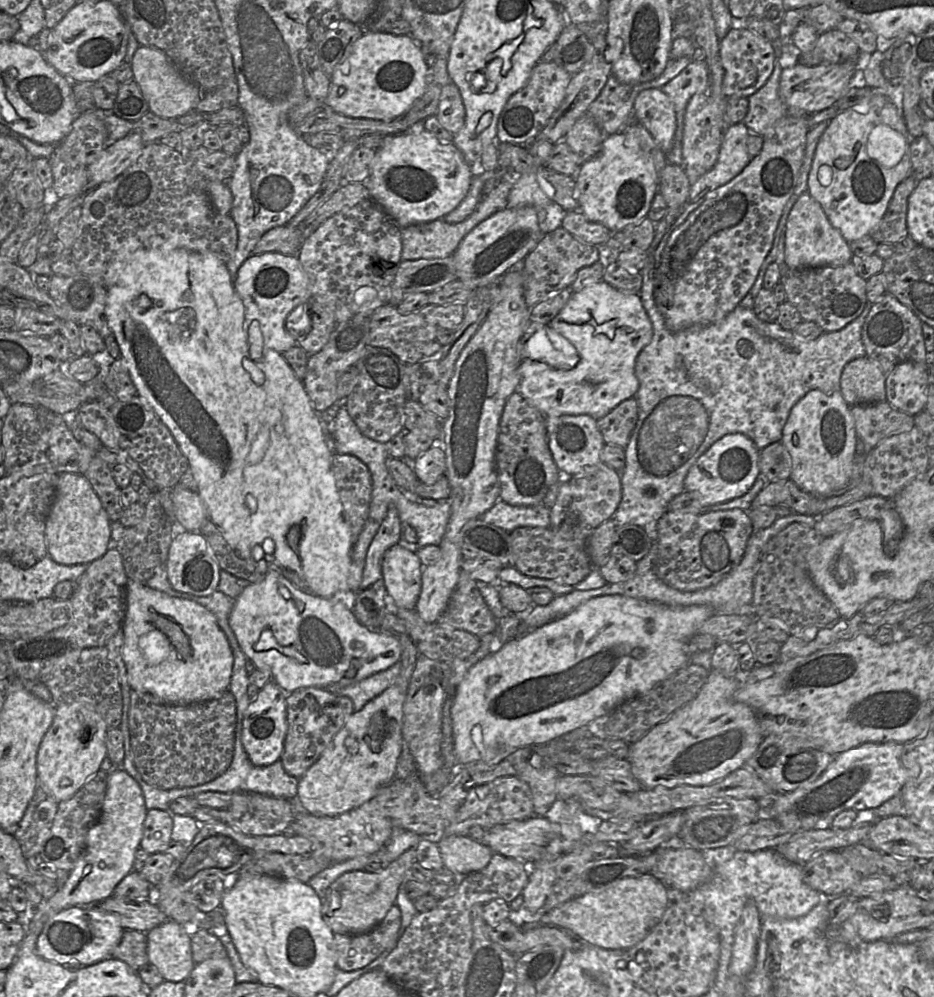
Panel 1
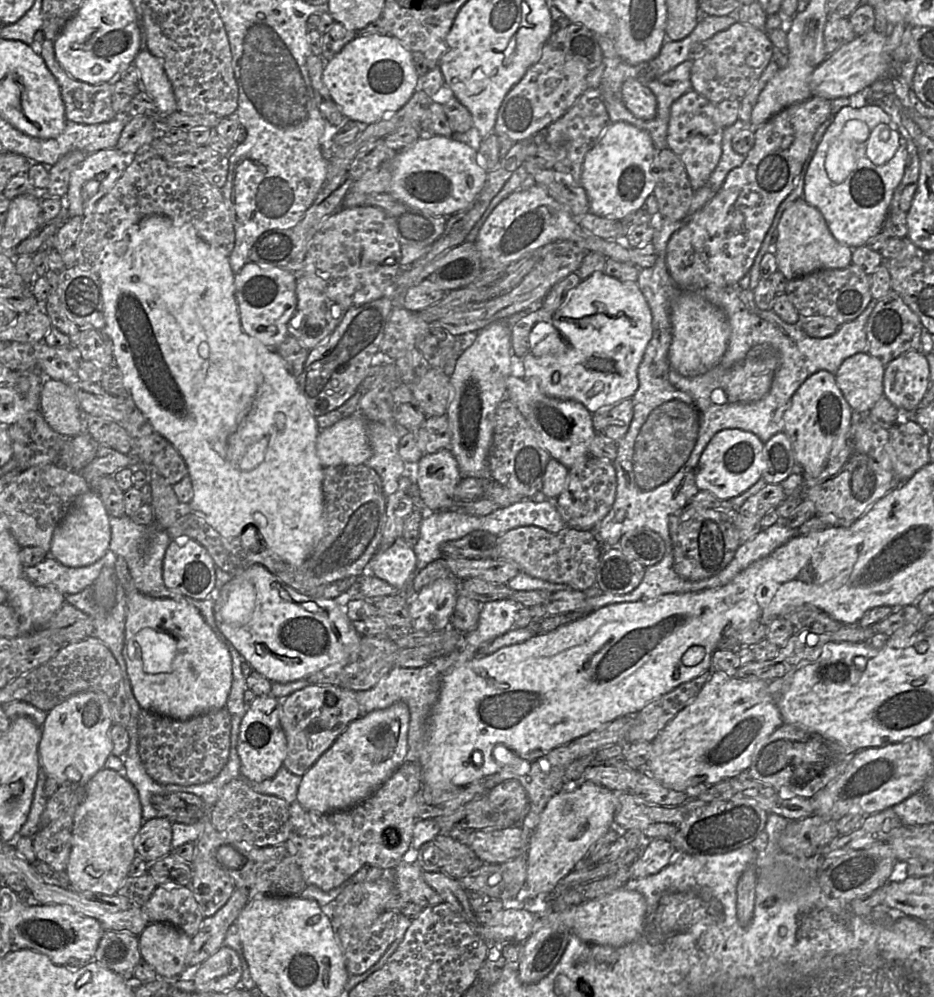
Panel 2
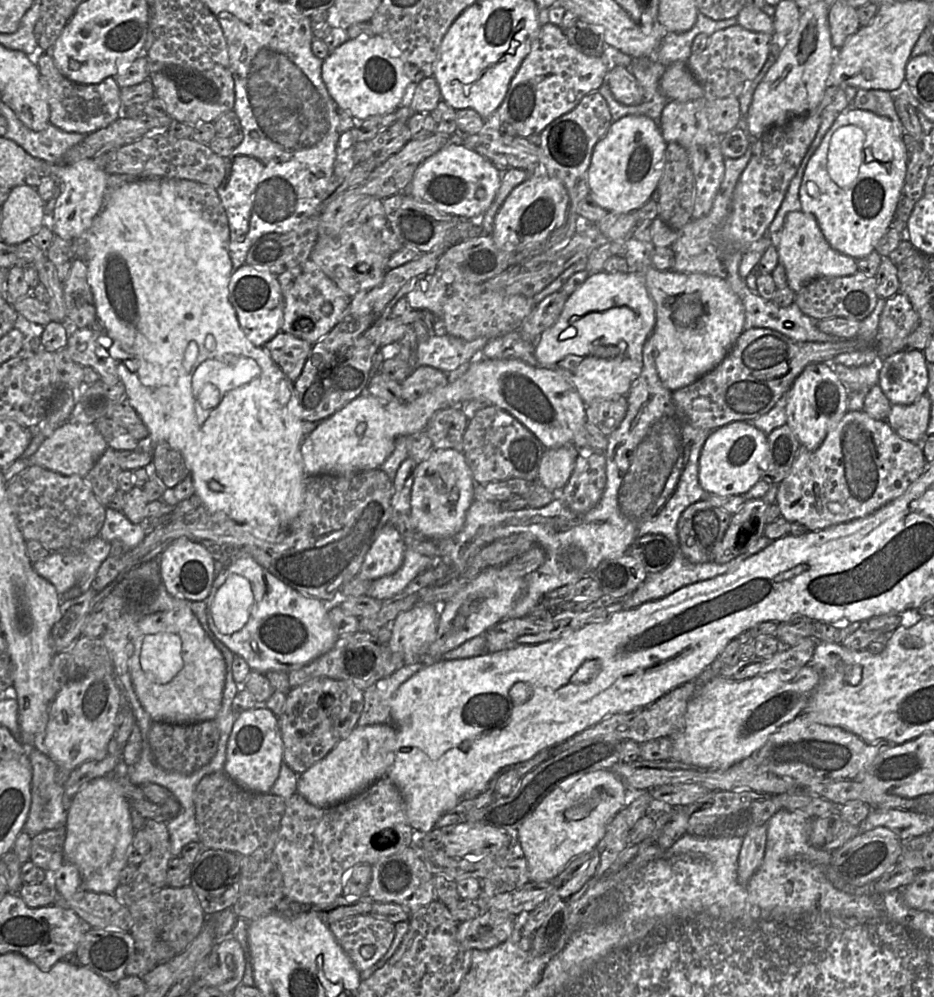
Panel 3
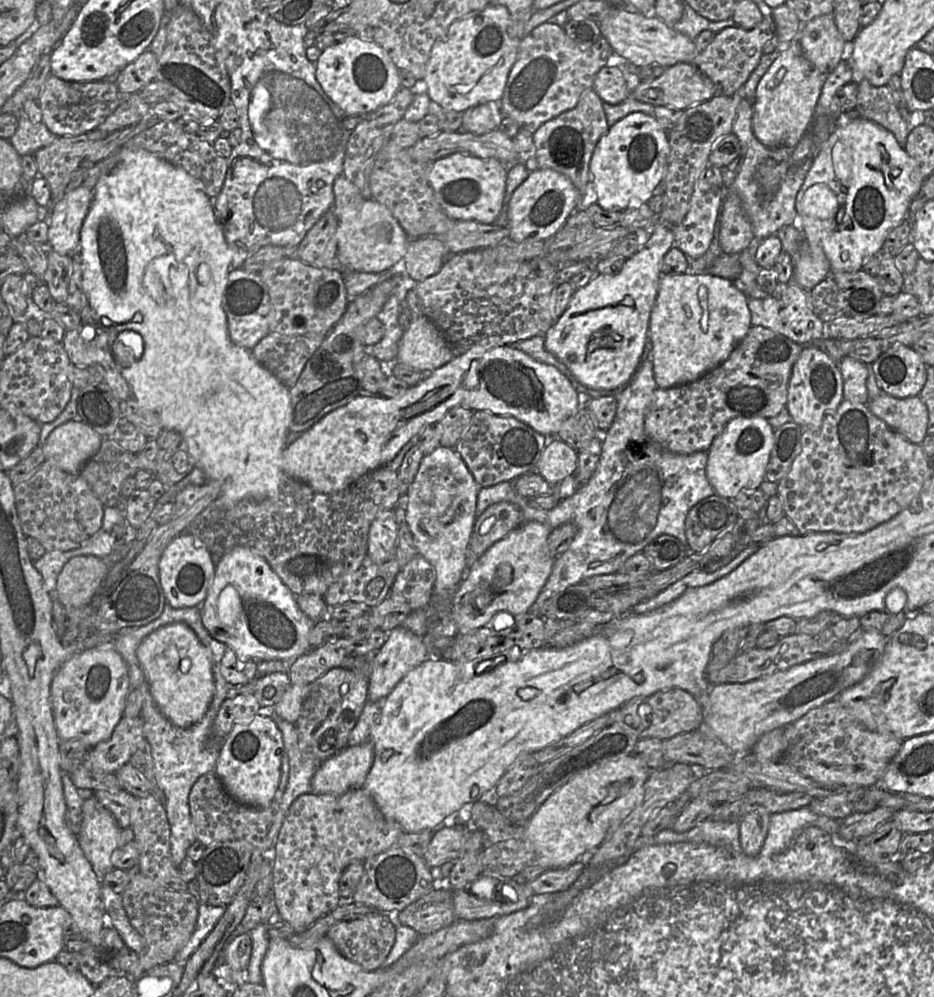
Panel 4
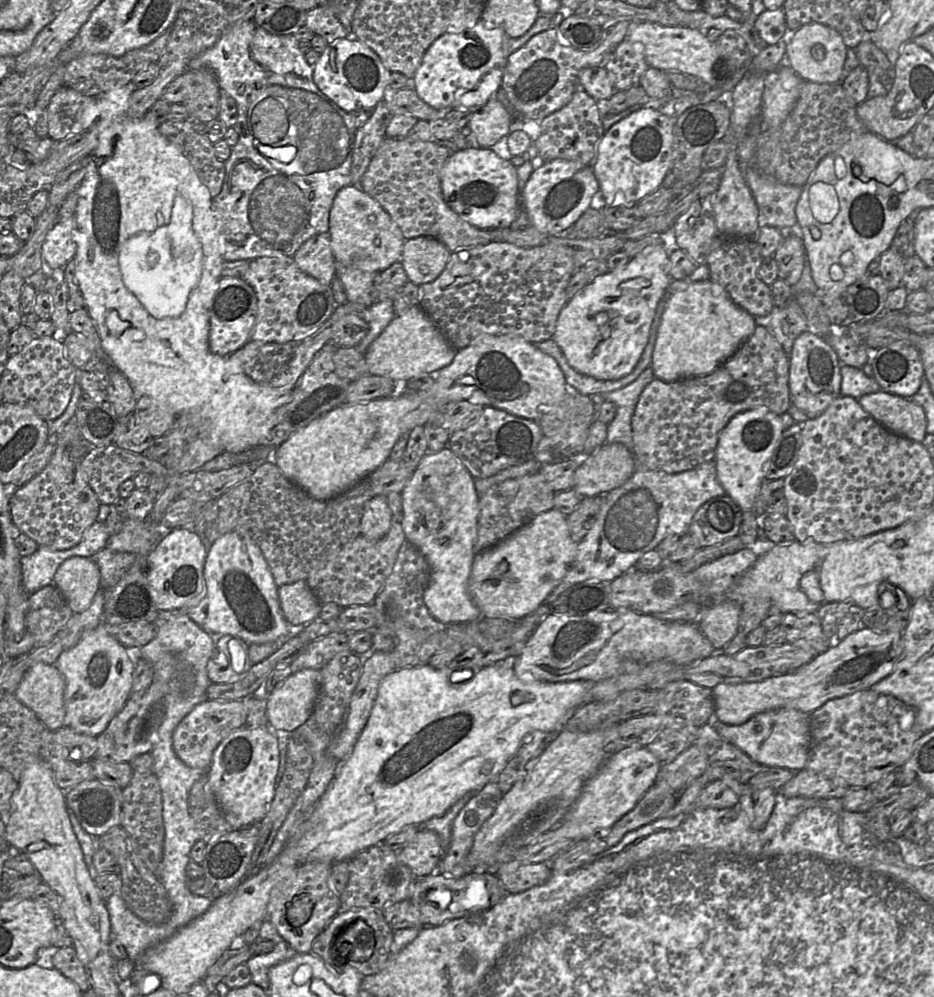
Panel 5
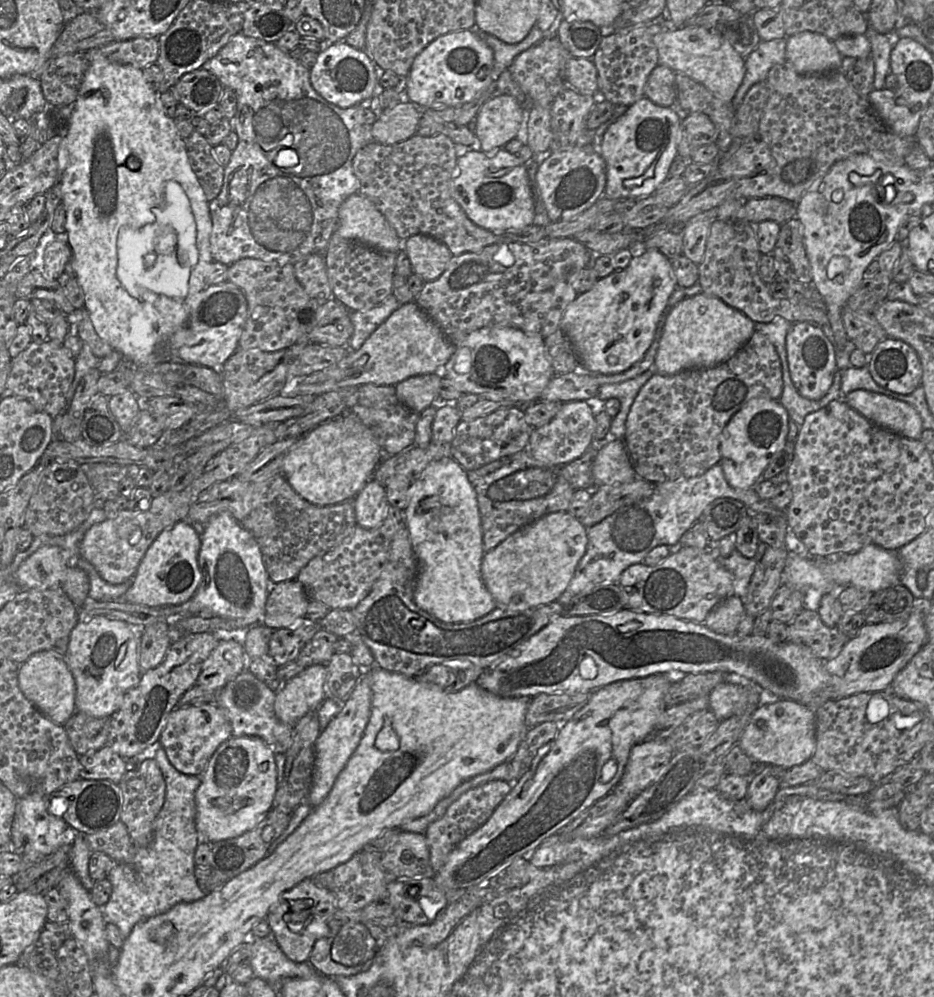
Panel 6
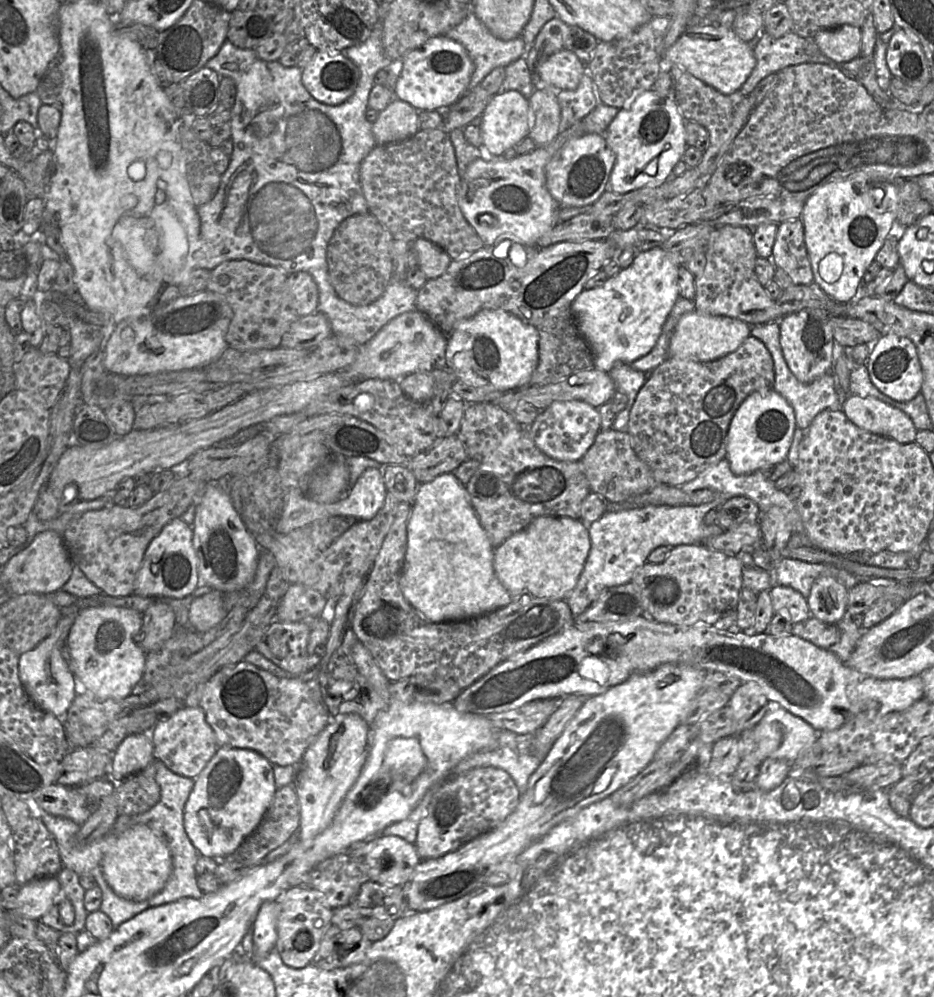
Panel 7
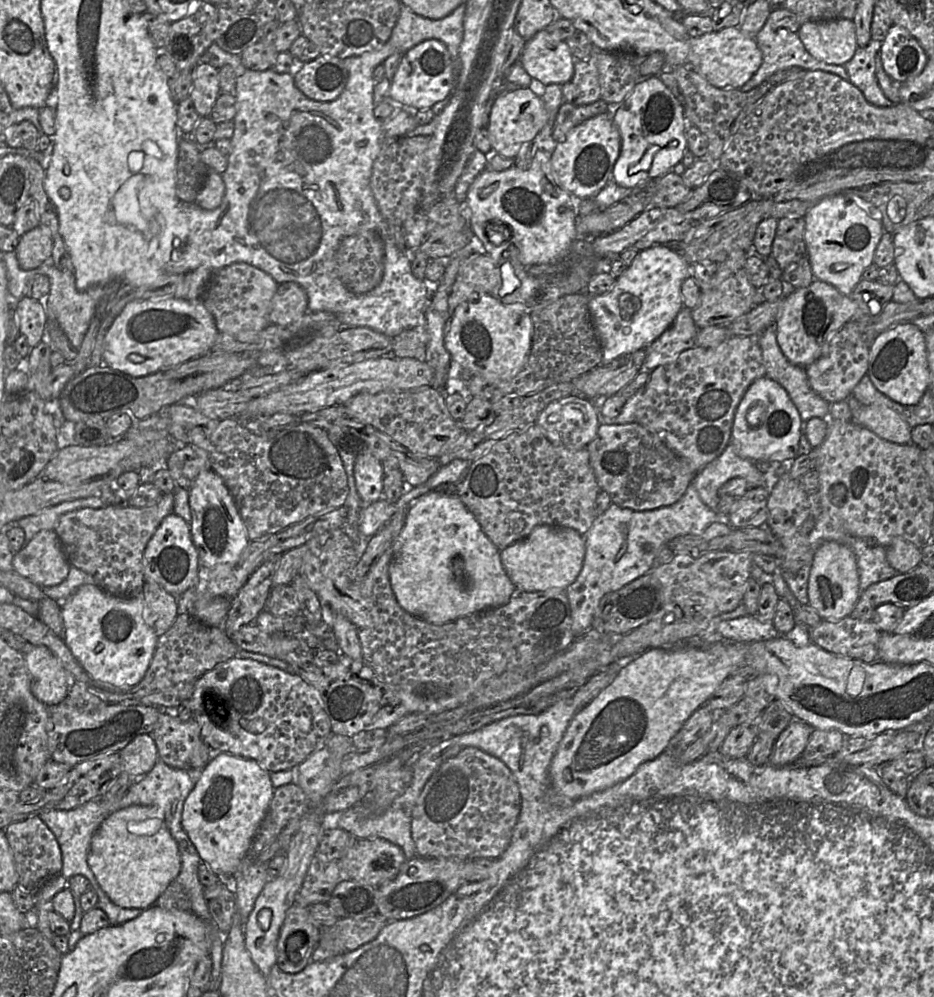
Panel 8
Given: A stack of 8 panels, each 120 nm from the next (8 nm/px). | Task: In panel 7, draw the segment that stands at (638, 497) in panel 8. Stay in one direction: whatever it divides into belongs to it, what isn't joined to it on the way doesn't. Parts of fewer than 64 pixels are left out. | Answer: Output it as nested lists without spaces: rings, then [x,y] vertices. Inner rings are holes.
[[[612,428],[600,430],[580,463],[591,491],[602,496],[607,503],[627,501],[658,484],[647,464],[636,455],[628,432]]]

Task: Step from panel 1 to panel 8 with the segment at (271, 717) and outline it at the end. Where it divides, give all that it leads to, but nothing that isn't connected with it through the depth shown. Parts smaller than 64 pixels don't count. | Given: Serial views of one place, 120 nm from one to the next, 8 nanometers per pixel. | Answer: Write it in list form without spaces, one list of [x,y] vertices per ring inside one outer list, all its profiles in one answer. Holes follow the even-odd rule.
[[[213,753],[213,758],[198,774],[195,786],[184,802],[182,828],[201,861],[219,876],[219,881],[224,882],[233,894],[236,893],[233,876],[251,847],[274,791],[270,772],[256,761]]]

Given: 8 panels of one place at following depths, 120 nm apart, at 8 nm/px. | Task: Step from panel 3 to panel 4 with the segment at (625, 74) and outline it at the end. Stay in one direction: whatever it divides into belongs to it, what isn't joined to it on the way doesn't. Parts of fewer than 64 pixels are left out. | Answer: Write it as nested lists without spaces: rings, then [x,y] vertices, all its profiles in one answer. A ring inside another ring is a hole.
[[[618,66],[601,68],[595,76],[592,89],[603,103],[618,105],[630,95],[630,87]]]

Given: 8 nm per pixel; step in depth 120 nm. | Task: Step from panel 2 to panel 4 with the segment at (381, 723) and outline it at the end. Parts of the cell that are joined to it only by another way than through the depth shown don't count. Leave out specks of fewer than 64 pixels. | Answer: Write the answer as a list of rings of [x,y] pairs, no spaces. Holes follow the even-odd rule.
[[[371,741],[346,746],[322,761],[311,780],[310,793],[342,795],[351,789],[363,787],[373,761]]]

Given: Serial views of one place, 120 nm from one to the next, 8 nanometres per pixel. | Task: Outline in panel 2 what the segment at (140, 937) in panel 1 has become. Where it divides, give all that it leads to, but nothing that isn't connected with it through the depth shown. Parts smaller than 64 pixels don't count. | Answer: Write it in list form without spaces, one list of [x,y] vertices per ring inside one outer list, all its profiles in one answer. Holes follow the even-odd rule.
[[[104,931],[94,955],[94,961],[126,981],[132,978],[141,958],[139,936],[126,931]]]

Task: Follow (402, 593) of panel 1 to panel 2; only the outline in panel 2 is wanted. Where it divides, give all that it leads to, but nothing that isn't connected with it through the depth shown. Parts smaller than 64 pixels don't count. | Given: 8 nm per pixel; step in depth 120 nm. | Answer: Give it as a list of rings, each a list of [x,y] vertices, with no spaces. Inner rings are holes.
[[[403,536],[385,550],[378,550],[366,565],[366,574],[379,578],[399,592],[408,590],[417,572],[416,555]]]

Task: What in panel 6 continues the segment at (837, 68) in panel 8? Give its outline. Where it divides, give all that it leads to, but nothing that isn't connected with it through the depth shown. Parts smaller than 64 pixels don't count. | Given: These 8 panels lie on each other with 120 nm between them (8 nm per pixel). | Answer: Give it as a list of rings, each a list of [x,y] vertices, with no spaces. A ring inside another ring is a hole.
[[[786,38],[761,41],[745,58],[744,79],[731,102],[732,106],[737,108],[754,84],[766,81],[770,69],[786,61]]]

